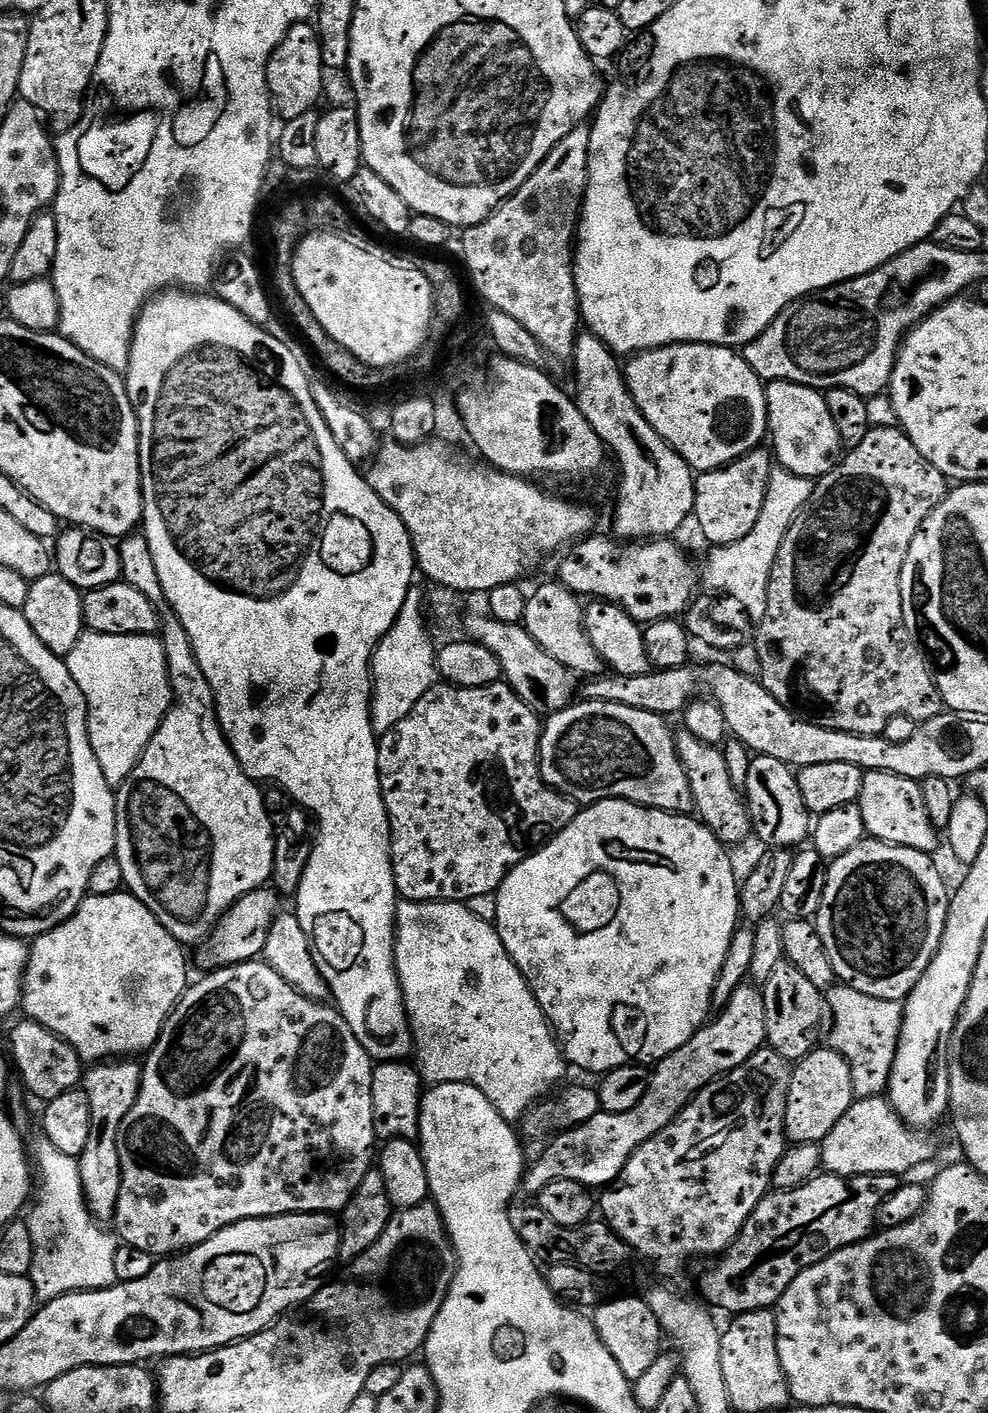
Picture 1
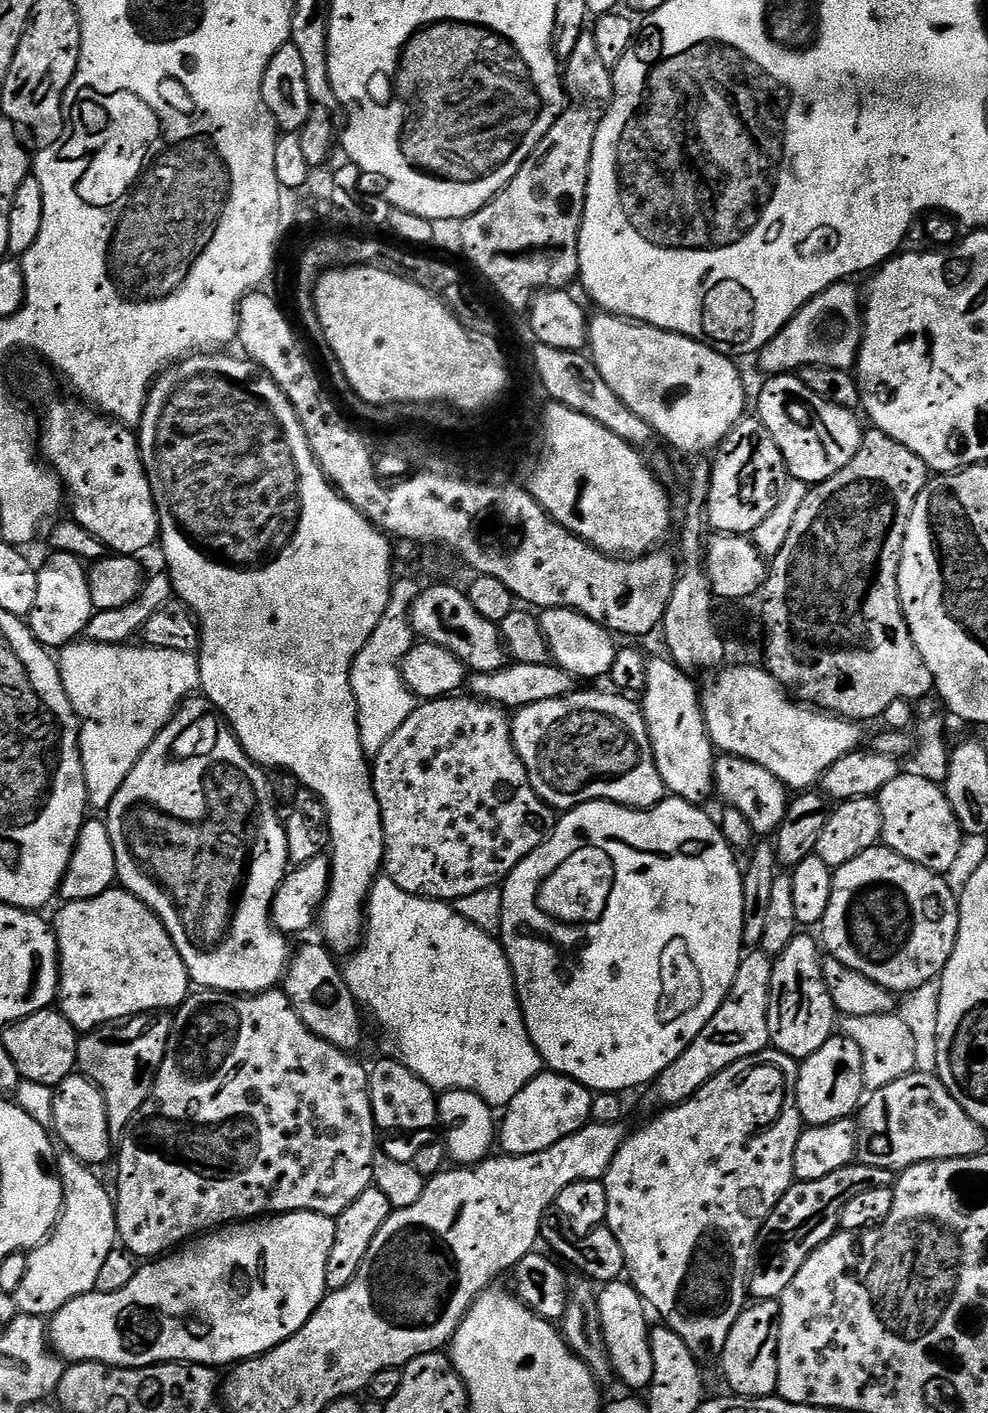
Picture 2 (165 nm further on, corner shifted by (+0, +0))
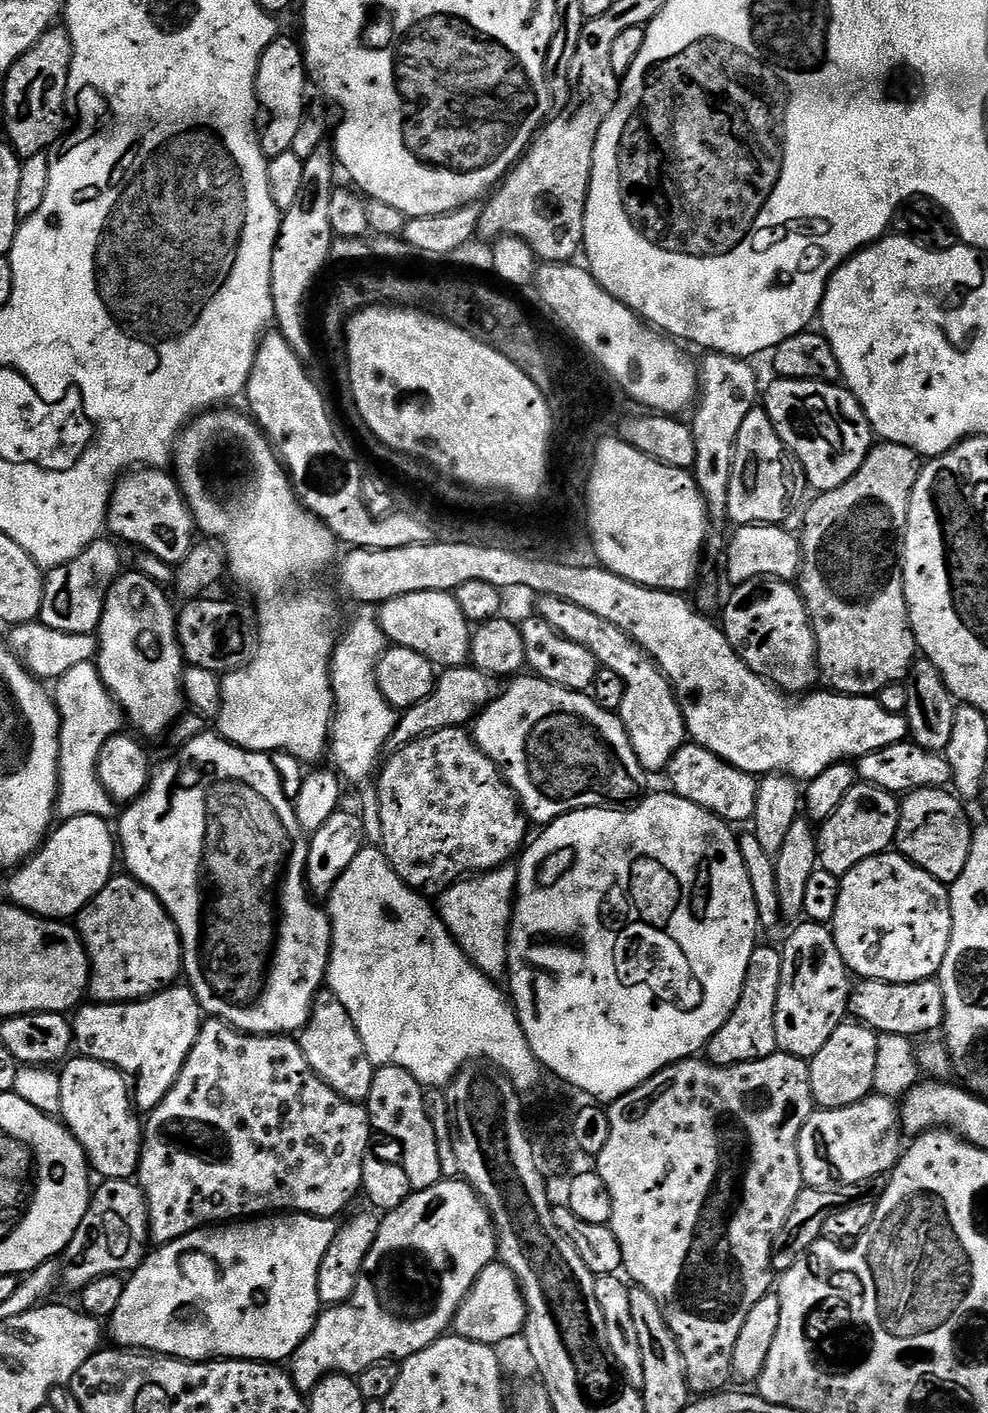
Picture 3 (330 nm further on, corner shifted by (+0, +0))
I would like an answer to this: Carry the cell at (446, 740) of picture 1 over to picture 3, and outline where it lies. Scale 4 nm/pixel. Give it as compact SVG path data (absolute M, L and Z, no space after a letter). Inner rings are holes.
M464 728L438 730L434 734L410 742L404 748L395 749L391 755L383 761L382 767L379 769L378 787L376 789L382 806L382 838L384 839L382 851L392 869L398 874L398 878L402 878L404 884L409 884L421 896L438 898L451 884L455 884L458 880L465 879L473 874L493 872L496 868L503 868L511 861L508 859L512 855L515 857L525 847L526 841L529 839L530 821L524 815L524 809L520 807L519 798L513 792L503 774L500 773L496 763L477 746L471 731Z

